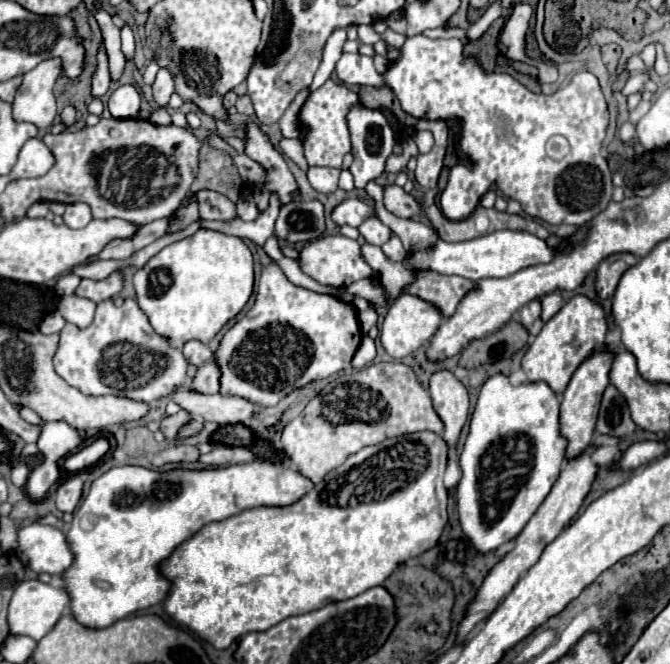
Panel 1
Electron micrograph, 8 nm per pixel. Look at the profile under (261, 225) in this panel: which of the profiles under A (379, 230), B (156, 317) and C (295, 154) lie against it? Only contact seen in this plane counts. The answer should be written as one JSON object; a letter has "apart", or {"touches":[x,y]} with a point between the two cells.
{"A":"apart","B":{"touches":[222,232]},"C":"apart"}

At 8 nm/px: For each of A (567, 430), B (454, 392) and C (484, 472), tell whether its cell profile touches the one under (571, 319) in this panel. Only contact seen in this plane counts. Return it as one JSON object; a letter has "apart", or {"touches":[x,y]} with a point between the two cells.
{"A":{"touches":[578,367]},"B":"apart","C":{"touches":[544,383]}}

